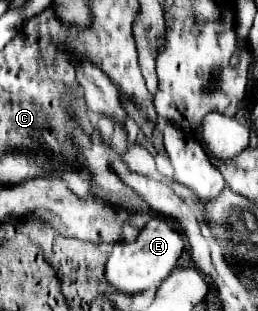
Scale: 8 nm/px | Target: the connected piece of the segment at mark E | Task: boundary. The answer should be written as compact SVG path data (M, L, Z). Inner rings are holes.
M154 217L140 229L140 233L134 241L120 243L114 249L114 253L106 261L104 275L106 275L108 283L124 295L134 295L144 289L156 289L174 269L176 259L180 257L182 249L184 249L184 239L182 239L178 227L164 221L162 217Z

